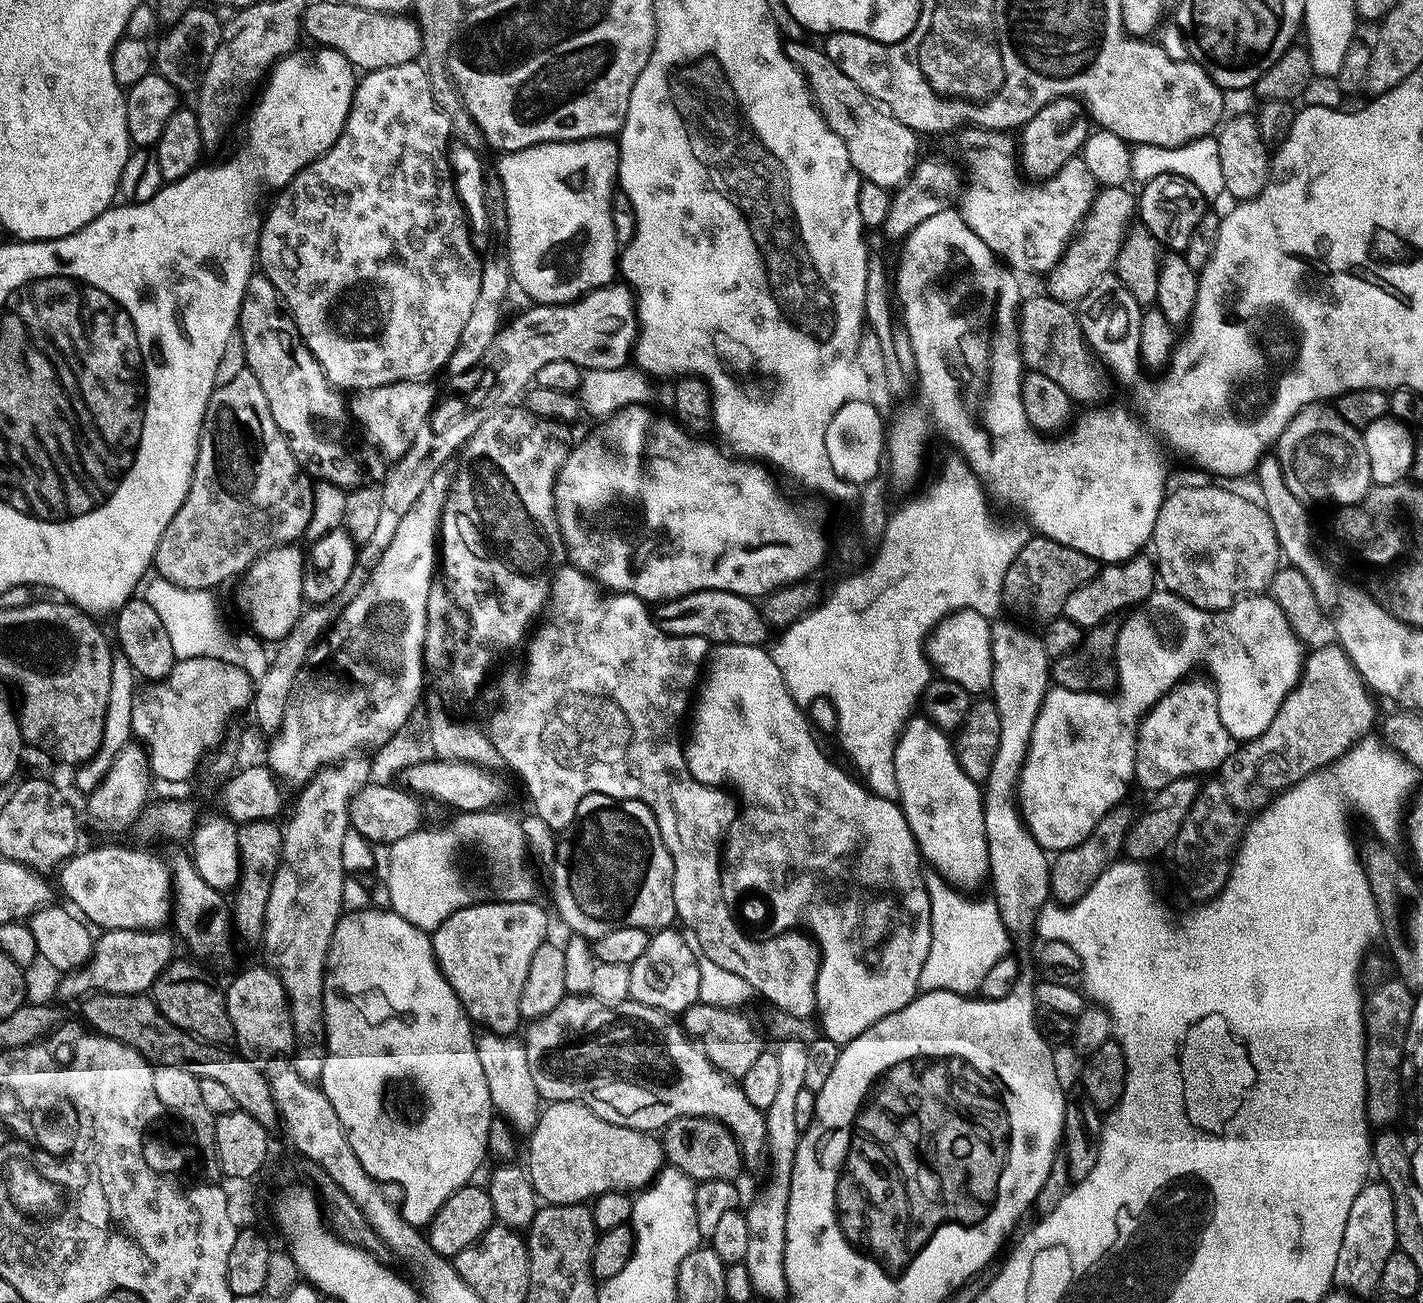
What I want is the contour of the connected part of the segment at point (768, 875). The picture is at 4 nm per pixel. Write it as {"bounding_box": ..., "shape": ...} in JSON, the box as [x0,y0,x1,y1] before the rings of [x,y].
{"bounding_box":[682,645,932,1046],"shape":[[[715,645],[711,649],[706,671],[698,688],[699,692],[700,701],[697,704],[695,701],[694,704],[696,717],[692,720],[692,733],[689,736],[687,733],[686,743],[682,748],[684,765],[688,768],[689,775],[698,782],[707,784],[710,788],[727,786],[733,793],[736,791],[735,795],[742,805],[742,824],[744,820],[744,832],[729,831],[722,848],[720,874],[722,894],[736,892],[736,888],[764,888],[764,892],[772,896],[772,904],[776,904],[776,928],[781,928],[783,932],[790,932],[801,926],[807,929],[820,949],[820,969],[816,975],[814,1008],[818,1016],[820,1012],[820,1024],[824,1027],[823,1035],[838,1046],[848,1044],[854,1038],[858,1038],[858,1034],[874,1026],[874,1022],[905,1008],[918,995],[922,966],[926,966],[926,954],[930,954],[932,927],[930,926],[930,898],[924,885],[926,872],[922,867],[922,857],[920,849],[916,847],[916,839],[913,838],[904,812],[896,800],[876,796],[868,791],[859,779],[851,775],[848,777],[842,769],[828,761],[827,754],[816,745],[817,737],[810,727],[807,715],[792,701],[795,700],[793,693],[789,692],[778,666],[774,666],[771,655],[761,645]]]}

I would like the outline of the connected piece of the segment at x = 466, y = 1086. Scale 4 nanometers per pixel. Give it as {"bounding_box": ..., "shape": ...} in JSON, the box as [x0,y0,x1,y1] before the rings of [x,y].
{"bounding_box":[318,906,494,1222],"shape":[[[369,906],[366,908],[358,908],[345,911],[343,915],[340,916],[332,930],[332,940],[328,943],[328,956],[324,970],[324,1031],[326,1033],[327,1055],[325,1055],[324,1058],[322,1074],[320,1075],[318,1084],[326,1094],[326,1098],[330,1098],[330,1106],[334,1106],[334,1114],[338,1114],[338,1122],[344,1128],[344,1137],[350,1142],[350,1146],[354,1150],[358,1162],[362,1162],[366,1174],[370,1174],[374,1179],[383,1182],[385,1185],[397,1184],[397,1186],[400,1187],[400,1196],[404,1199],[402,1202],[399,1201],[398,1204],[400,1213],[402,1214],[402,1218],[406,1218],[413,1222],[427,1221],[430,1214],[435,1212],[439,1205],[444,1204],[446,1198],[448,1198],[450,1194],[454,1194],[459,1188],[465,1187],[465,1185],[471,1181],[468,1179],[475,1174],[476,1167],[483,1162],[484,1154],[486,1155],[486,1133],[494,1117],[494,1109],[490,1102],[489,1091],[486,1090],[486,1076],[482,1074],[482,1064],[478,1062],[476,1042],[472,1028],[474,1029],[473,1021],[469,1020],[468,1015],[464,1012],[464,1007],[460,1004],[460,999],[454,994],[454,990],[446,982],[446,978],[436,966],[436,957],[432,955],[432,941],[429,933],[423,932],[422,929],[418,929],[418,927],[411,925],[405,918],[400,917],[396,912],[389,910],[387,907]]]}

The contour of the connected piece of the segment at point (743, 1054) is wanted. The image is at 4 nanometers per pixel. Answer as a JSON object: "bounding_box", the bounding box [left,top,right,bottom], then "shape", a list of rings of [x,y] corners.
{"bounding_box":[682,1002,762,1078],"shape":[[[699,1002],[691,1004],[682,1013],[682,1027],[704,1051],[708,1064],[717,1072],[723,1072],[732,1078],[744,1076],[746,1070],[760,1057],[762,1045],[756,1028],[744,1010],[710,1006]]]}

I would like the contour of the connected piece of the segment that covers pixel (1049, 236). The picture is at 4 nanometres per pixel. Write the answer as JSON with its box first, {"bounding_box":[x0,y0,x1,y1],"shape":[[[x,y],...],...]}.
{"bounding_box":[954,126,1098,274],"shape":[[[965,126],[955,133],[954,139],[964,155],[963,167],[966,169],[966,183],[958,197],[958,211],[960,217],[990,246],[990,250],[1013,273],[1040,272],[1047,274],[1062,258],[1062,254],[1068,249],[1068,242],[1076,234],[1080,221],[1088,212],[1093,197],[1096,196],[1098,185],[1094,174],[1086,170],[1086,164],[1082,158],[1067,160],[1053,176],[1039,182],[1025,182],[1018,171],[1018,144],[1012,140],[1007,131],[994,128],[973,128]]]}

